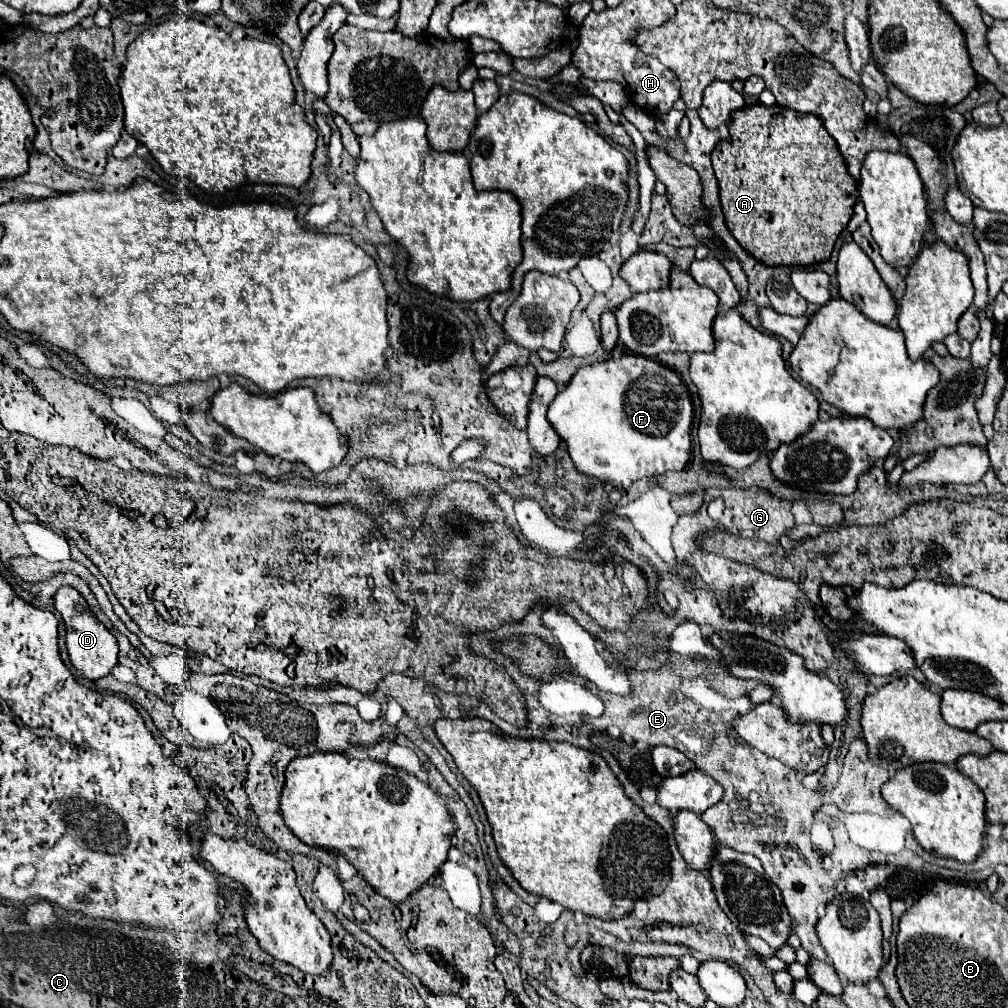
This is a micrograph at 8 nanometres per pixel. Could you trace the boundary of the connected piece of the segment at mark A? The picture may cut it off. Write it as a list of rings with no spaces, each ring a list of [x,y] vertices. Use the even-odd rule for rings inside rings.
[[[751,104],[751,106],[743,106],[741,110],[733,112],[731,116],[731,124],[729,124],[729,136],[725,140],[721,140],[713,152],[711,152],[711,162],[713,162],[713,170],[719,182],[719,200],[721,200],[721,208],[723,208],[723,216],[727,222],[727,228],[731,230],[733,238],[753,256],[757,258],[761,264],[765,266],[809,266],[815,262],[823,262],[829,260],[833,244],[837,240],[837,236],[841,234],[841,230],[847,226],[851,214],[853,214],[853,204],[857,202],[857,182],[853,180],[853,176],[847,172],[845,160],[835,144],[835,140],[831,138],[831,134],[825,130],[823,122],[813,116],[813,114],[799,114],[795,110],[787,110],[781,106],[761,106]]]

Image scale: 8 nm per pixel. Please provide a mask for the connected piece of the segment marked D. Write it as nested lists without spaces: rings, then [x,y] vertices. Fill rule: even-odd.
[[[63,586],[55,594],[55,608],[59,610],[63,622],[65,622],[65,640],[67,640],[67,652],[71,658],[71,664],[89,680],[97,680],[111,672],[111,668],[117,664],[117,640],[115,636],[95,618],[95,614],[89,610],[85,598],[79,596],[75,588]]]

